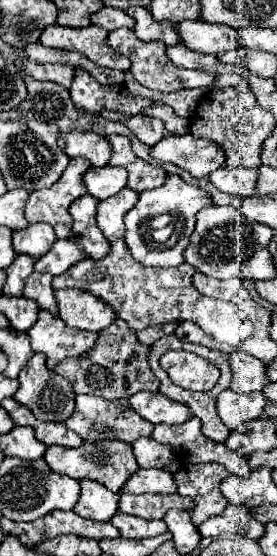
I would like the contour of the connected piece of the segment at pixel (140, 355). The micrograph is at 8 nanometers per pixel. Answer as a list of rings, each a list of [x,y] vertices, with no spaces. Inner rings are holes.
[[[116,318],[108,328],[98,332],[96,344],[78,358],[66,358],[58,364],[56,372],[68,378],[76,394],[94,394],[106,400],[130,398],[136,392],[158,392],[158,378],[148,366],[148,348],[136,340],[136,334],[126,322]]]

